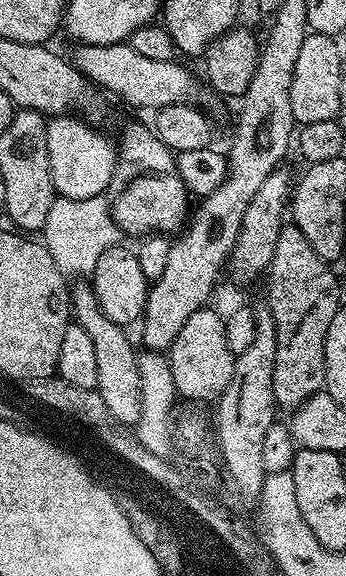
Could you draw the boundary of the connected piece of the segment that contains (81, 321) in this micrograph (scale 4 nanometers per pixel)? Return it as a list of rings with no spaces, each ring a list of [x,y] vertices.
[[[88,283],[71,286],[70,313],[75,324],[81,325],[90,334],[90,340],[94,346],[94,356],[98,366],[96,392],[102,395],[106,407],[110,407],[110,415],[114,415],[114,419],[118,419],[126,426],[135,426],[142,411],[142,395],[138,375],[138,349],[132,346],[132,341],[128,338],[129,330],[106,319],[91,284]]]

